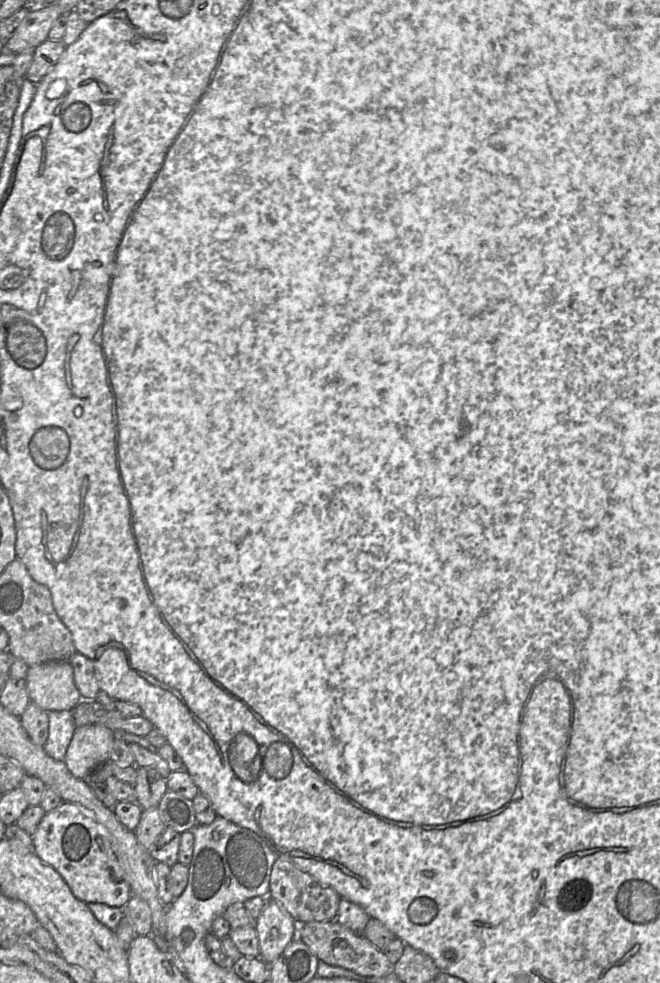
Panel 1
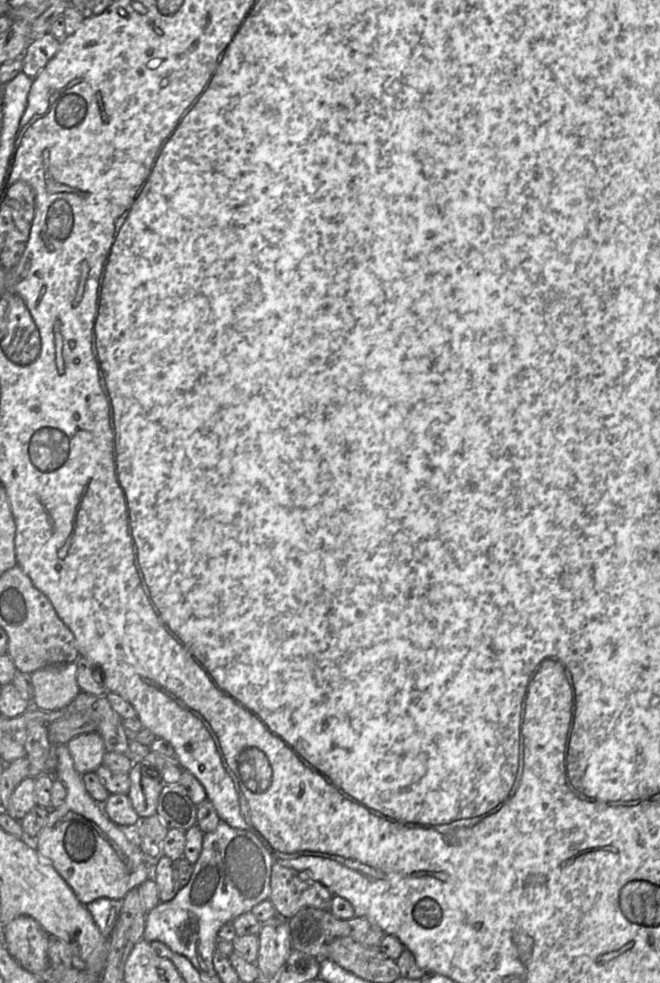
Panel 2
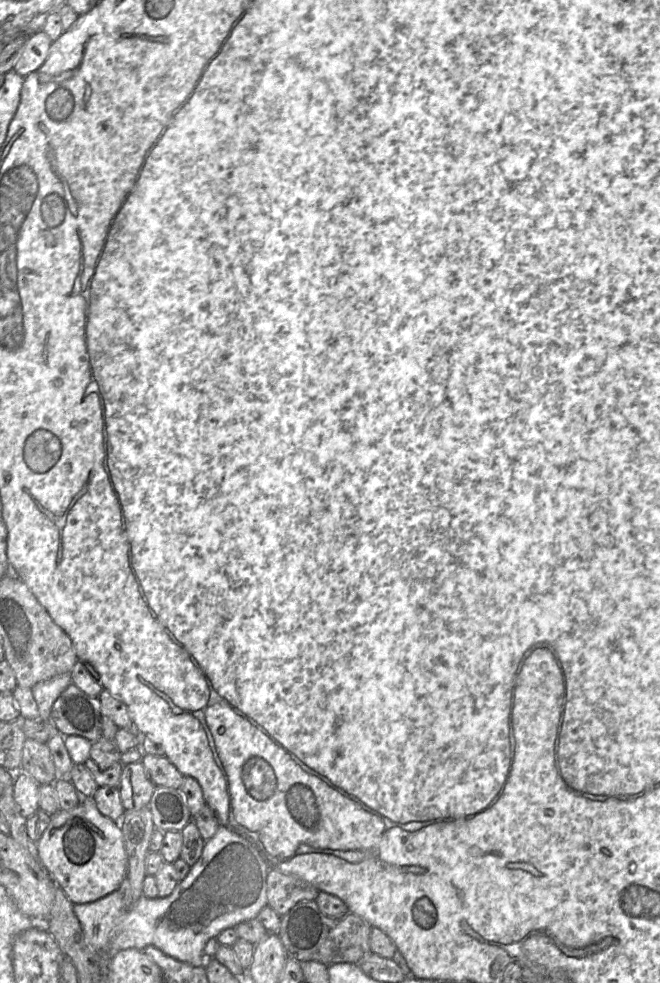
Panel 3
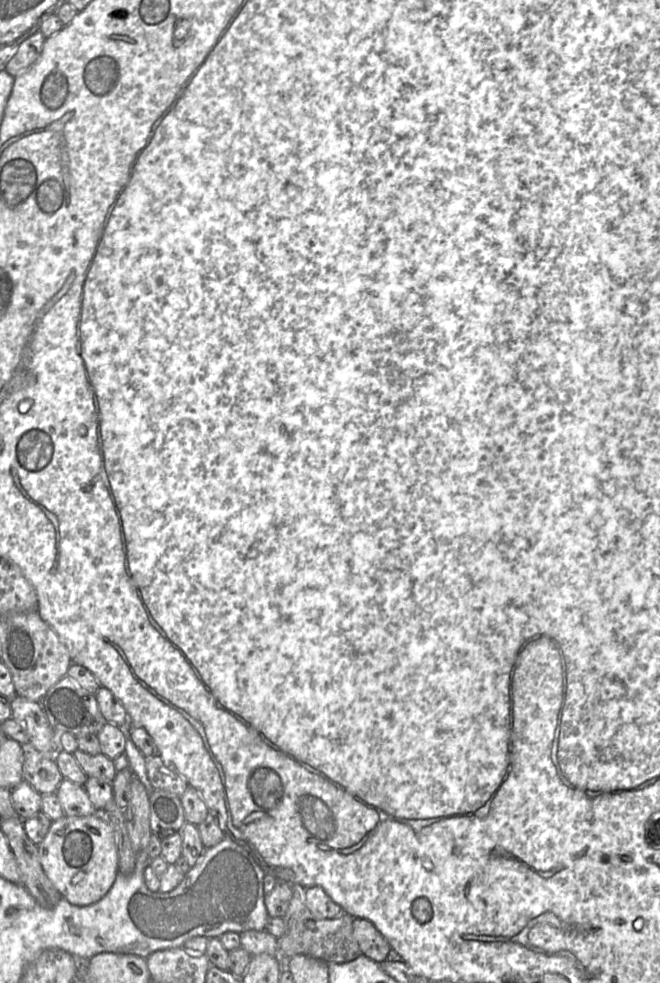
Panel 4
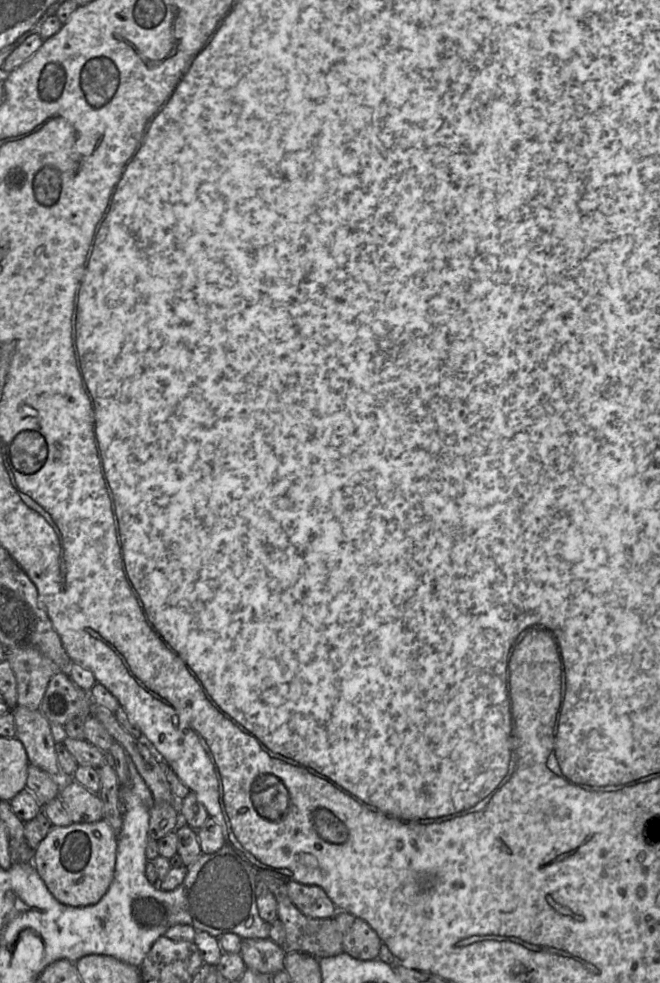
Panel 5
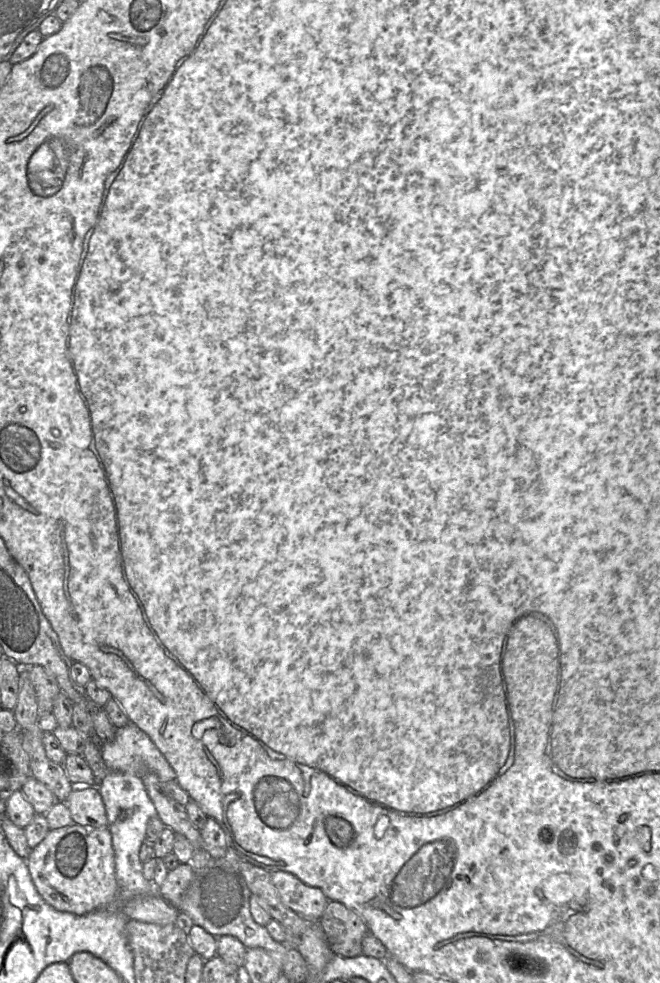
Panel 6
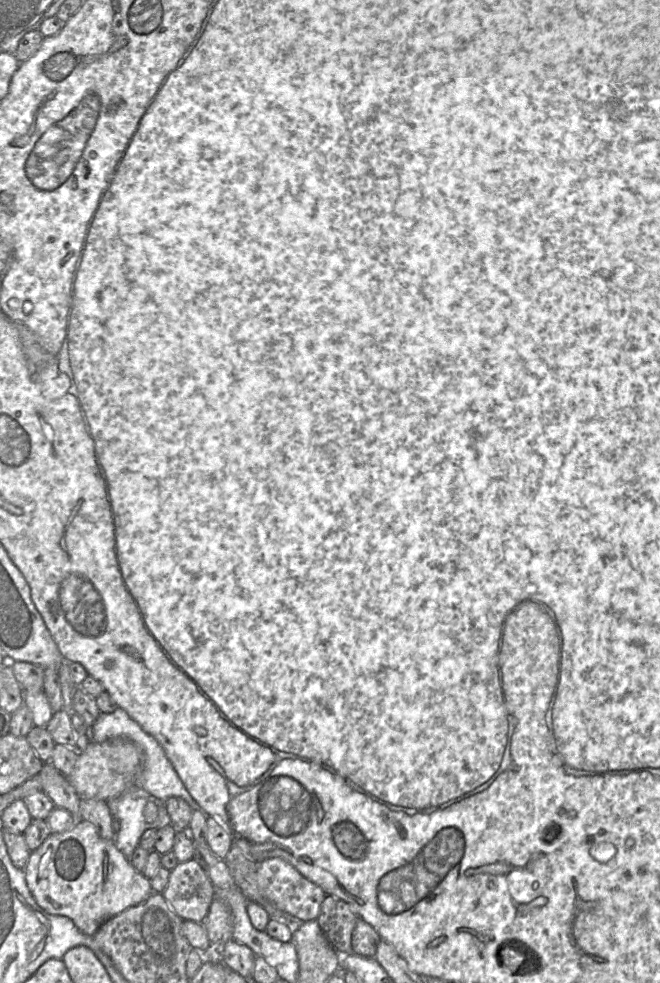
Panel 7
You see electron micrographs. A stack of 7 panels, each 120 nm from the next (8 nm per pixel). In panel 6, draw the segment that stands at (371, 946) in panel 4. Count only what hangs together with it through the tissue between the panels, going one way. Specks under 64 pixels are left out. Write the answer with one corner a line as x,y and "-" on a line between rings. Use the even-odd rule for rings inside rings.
329,900
319,924
334,954
345,958
362,955
362,941
369,930
354,910
339,901

